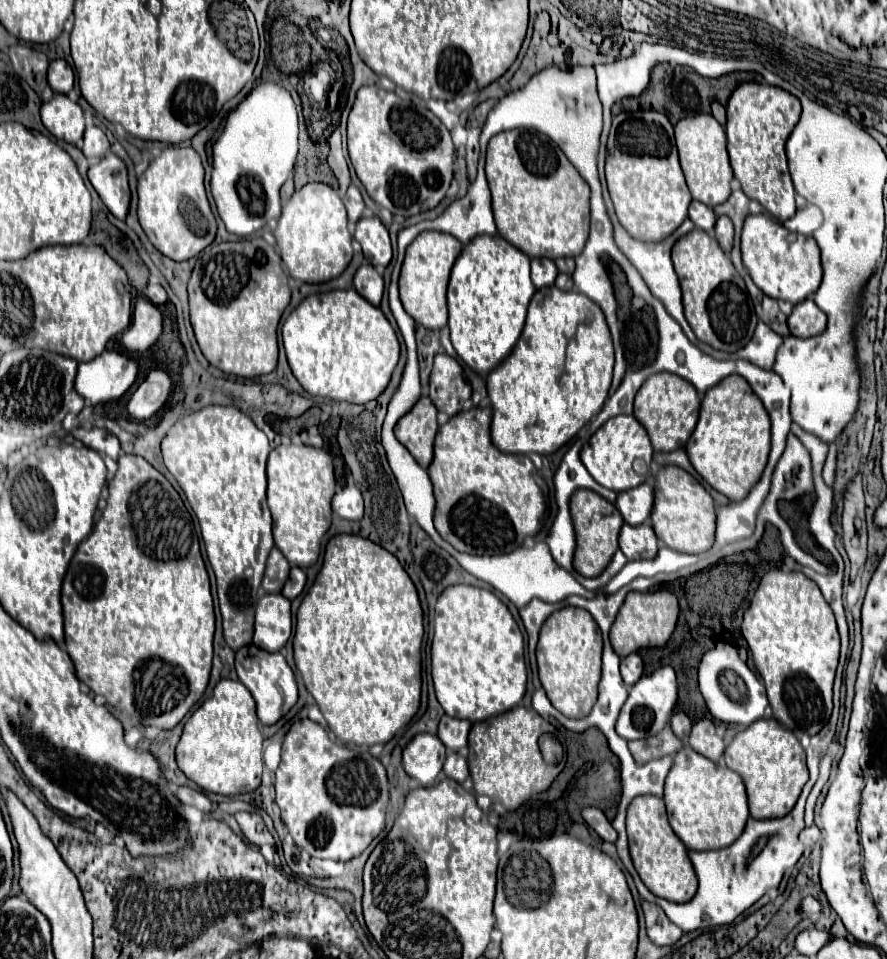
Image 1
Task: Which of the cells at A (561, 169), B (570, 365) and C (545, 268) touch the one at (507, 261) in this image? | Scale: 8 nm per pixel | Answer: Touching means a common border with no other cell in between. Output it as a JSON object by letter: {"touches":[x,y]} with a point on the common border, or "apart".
{"A":{"touches":[513,245]},"B":{"touches":[519,335]},"C":{"touches":[530,275]}}

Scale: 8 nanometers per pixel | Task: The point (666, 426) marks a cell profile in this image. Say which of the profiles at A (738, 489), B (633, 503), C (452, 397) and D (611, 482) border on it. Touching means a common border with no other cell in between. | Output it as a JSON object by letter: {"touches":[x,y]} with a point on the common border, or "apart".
{"A":{"touches":[696,423]},"B":"apart","C":"apart","D":{"touches":[645,430]}}

